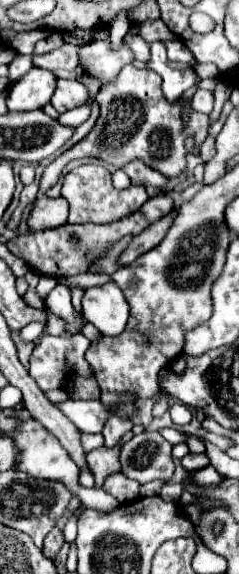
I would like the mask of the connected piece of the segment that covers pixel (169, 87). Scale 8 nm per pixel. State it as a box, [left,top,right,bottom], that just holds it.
[147,42,197,102]

